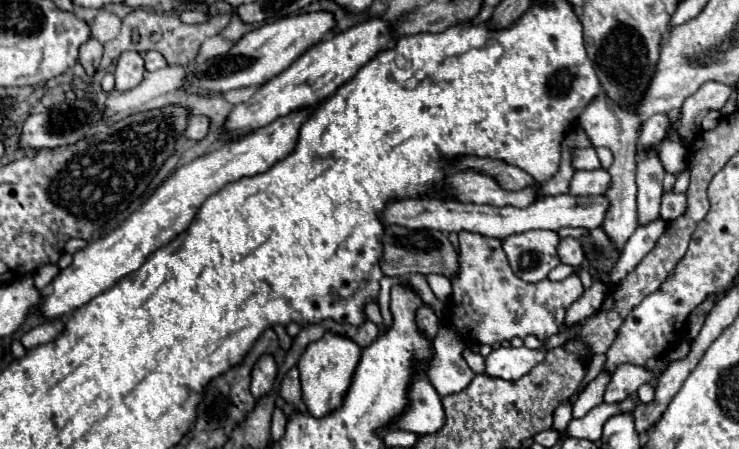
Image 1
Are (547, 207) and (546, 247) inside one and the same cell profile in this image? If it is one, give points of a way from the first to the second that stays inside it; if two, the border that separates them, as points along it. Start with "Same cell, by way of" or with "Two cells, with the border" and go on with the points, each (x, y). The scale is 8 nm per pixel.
Two cells, with the border (502, 241), (504, 238), (507, 238), (508, 236), (513, 236), (514, 234), (523, 234), (524, 232), (528, 232), (528, 230), (557, 231)

